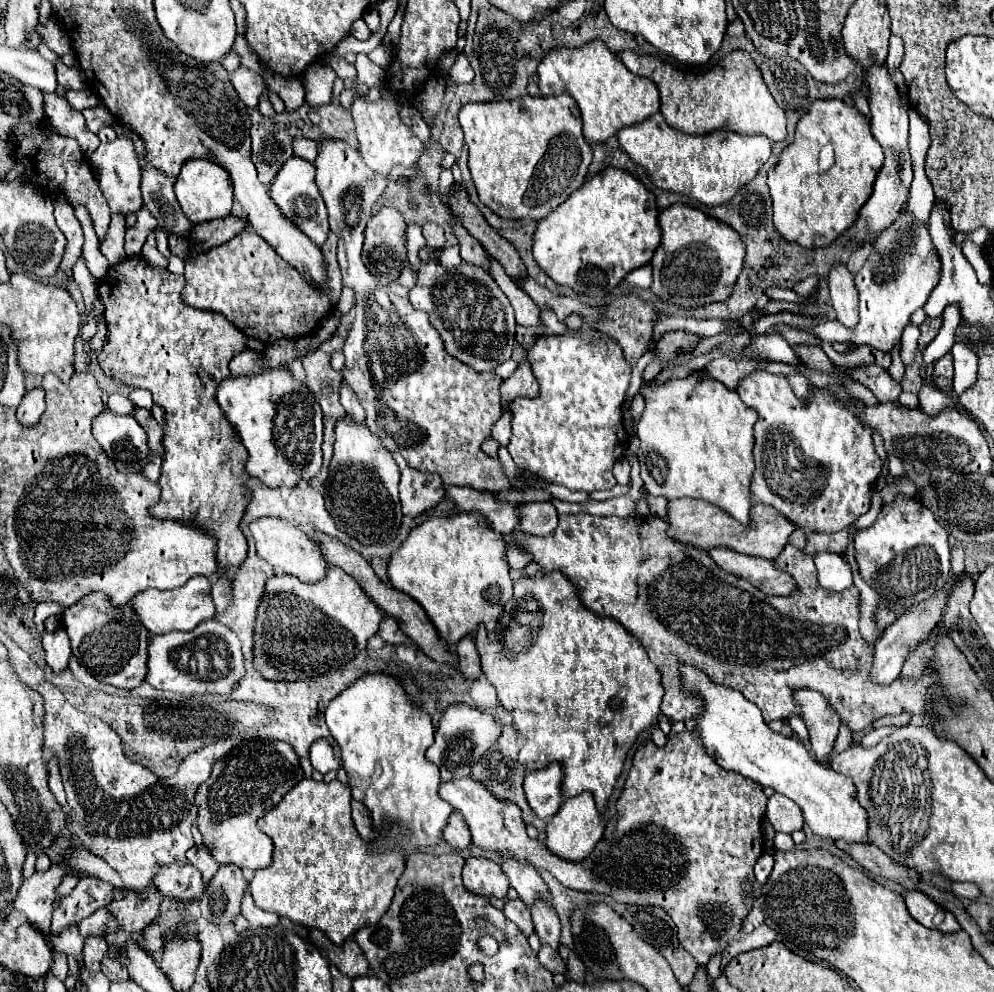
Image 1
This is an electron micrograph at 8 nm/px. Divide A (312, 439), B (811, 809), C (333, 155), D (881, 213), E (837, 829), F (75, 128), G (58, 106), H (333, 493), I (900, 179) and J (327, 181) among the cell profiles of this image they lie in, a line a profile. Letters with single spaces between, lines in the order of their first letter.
A
B E
C J
D I
F G
H

